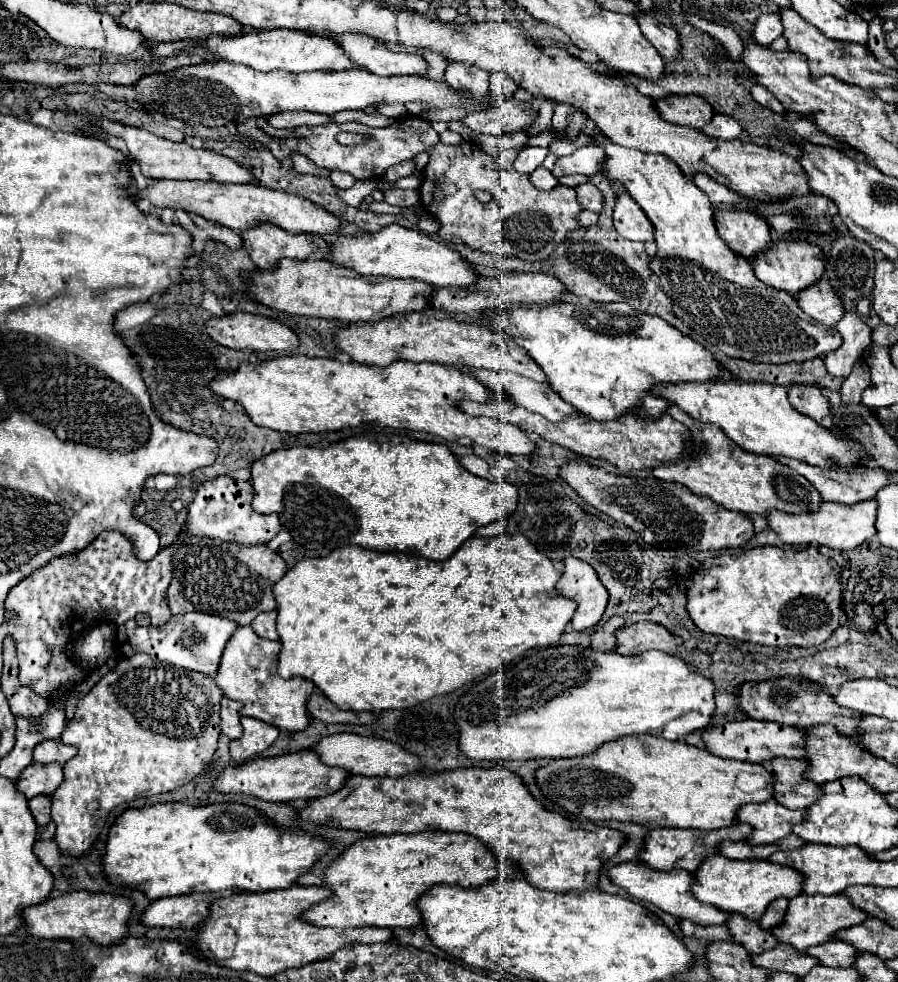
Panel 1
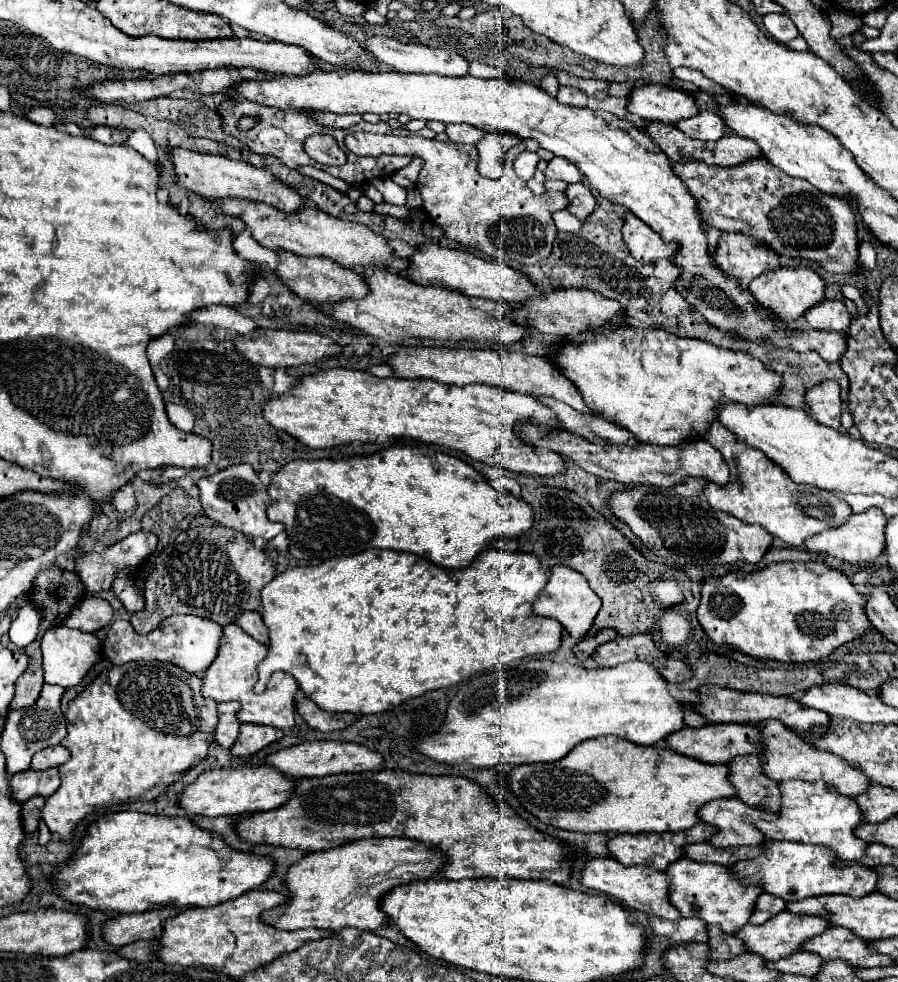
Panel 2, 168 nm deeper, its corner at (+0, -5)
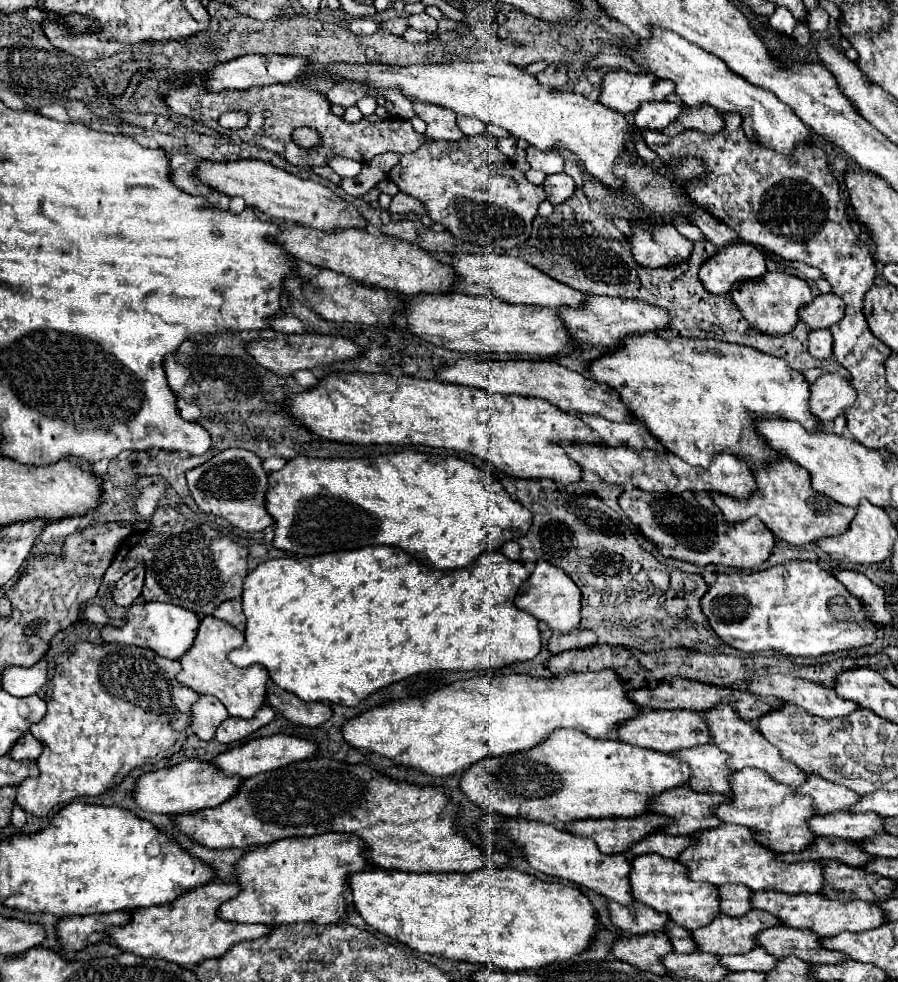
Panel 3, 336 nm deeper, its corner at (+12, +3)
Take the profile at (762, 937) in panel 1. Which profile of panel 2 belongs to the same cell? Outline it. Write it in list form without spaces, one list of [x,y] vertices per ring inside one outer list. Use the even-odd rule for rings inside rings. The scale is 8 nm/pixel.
[[[706,926],[706,930],[708,930],[708,946],[710,946],[708,958],[710,960],[730,960],[746,952],[744,942],[738,940],[736,936],[724,934],[716,926]]]

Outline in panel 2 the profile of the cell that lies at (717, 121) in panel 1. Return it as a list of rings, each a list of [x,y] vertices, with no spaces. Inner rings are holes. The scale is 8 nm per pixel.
[[[700,110],[696,116],[692,116],[688,120],[680,120],[674,126],[678,126],[686,136],[698,138],[704,142],[718,140],[726,134],[724,120],[720,120],[720,116],[716,116],[716,112],[708,112],[708,110]]]

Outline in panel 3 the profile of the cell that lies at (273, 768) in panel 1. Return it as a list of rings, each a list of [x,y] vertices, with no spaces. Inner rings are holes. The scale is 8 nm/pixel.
[[[186,760],[170,768],[160,768],[156,772],[142,774],[136,784],[136,802],[140,808],[150,812],[162,814],[184,814],[184,812],[198,812],[204,808],[220,806],[224,800],[232,798],[238,792],[244,778],[240,776],[226,776],[220,768],[210,762],[202,760]]]

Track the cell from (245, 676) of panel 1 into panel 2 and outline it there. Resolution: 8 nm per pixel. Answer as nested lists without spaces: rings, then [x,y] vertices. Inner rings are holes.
[[[228,624],[222,628],[222,642],[218,648],[216,660],[206,668],[202,676],[202,694],[216,700],[216,702],[240,702],[242,710],[238,712],[240,722],[248,724],[264,724],[264,726],[274,726],[280,730],[288,730],[296,724],[296,708],[294,708],[294,696],[298,692],[298,684],[294,676],[288,674],[272,674],[268,684],[264,686],[262,692],[256,690],[258,682],[258,672],[256,664],[258,660],[266,654],[264,644],[254,644],[256,640],[250,638],[240,626]],[[256,652],[260,658],[256,658]]]

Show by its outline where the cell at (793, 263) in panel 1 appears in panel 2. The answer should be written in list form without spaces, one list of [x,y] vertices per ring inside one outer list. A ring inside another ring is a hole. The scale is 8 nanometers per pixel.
[[[780,268],[780,270],[766,272],[764,276],[758,276],[756,280],[752,280],[748,290],[752,292],[752,296],[758,300],[758,304],[766,312],[778,316],[774,320],[778,320],[786,326],[790,326],[796,318],[804,316],[804,312],[808,308],[812,308],[814,304],[820,304],[824,300],[824,280],[808,268]]]

